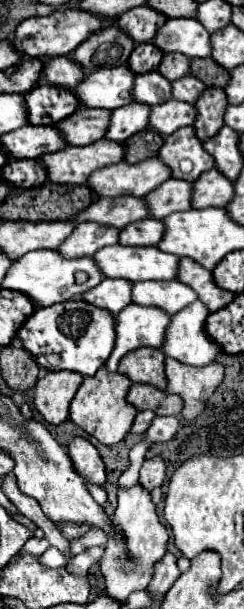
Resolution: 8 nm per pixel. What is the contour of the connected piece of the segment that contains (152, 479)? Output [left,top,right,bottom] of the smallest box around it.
[139,457,165,491]

